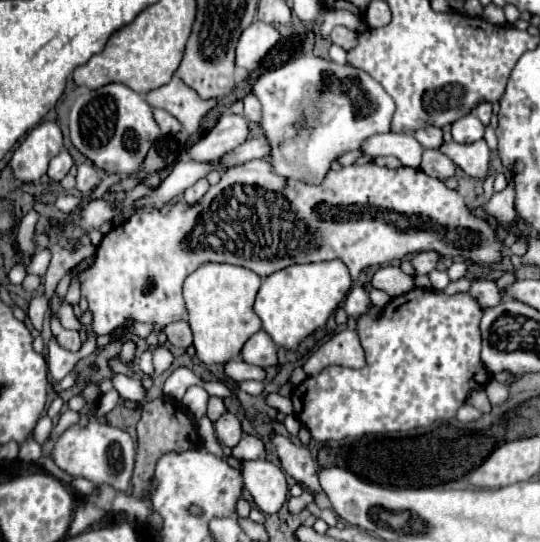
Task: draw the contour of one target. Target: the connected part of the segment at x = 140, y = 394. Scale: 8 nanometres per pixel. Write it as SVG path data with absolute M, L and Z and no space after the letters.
M122 373L112 375L112 385L114 389L120 393L122 399L136 399L136 401L144 401L146 397L146 389L142 385L142 379L138 375L128 377Z

